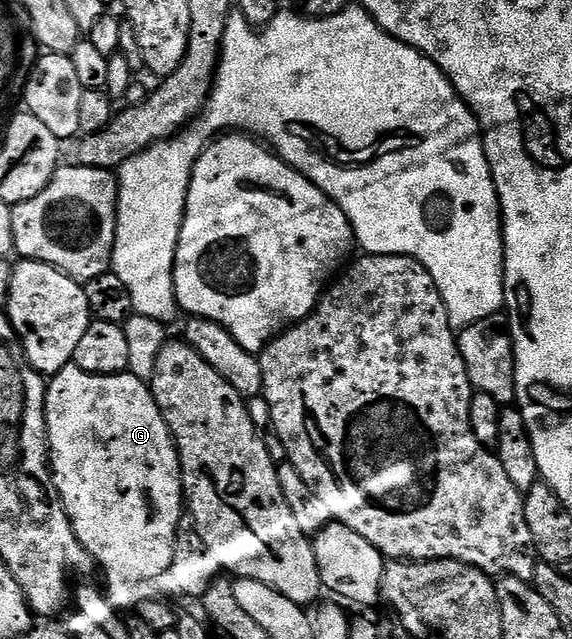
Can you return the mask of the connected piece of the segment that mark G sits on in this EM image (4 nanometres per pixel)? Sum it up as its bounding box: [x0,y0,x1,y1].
[46,363,184,609]

